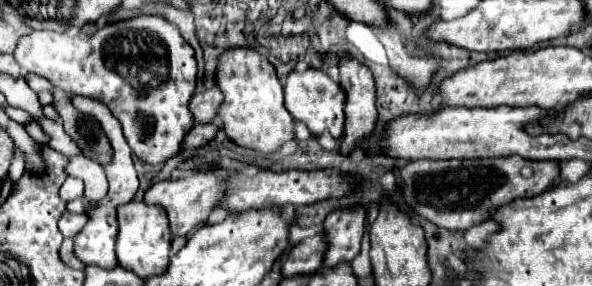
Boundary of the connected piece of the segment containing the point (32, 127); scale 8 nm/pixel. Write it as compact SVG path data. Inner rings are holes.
M29 121L29 123L25 125L25 131L27 131L35 141L39 141L39 143L47 143L47 141L49 141L49 137L41 131L41 127L39 127L37 121Z

